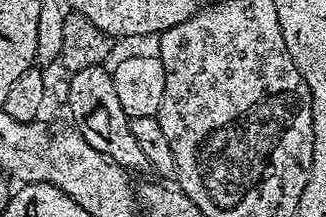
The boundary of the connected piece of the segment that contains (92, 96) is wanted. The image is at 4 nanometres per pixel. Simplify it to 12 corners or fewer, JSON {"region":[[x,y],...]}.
{"region":[[107,67],[71,73],[77,132],[118,166],[147,169]]}

